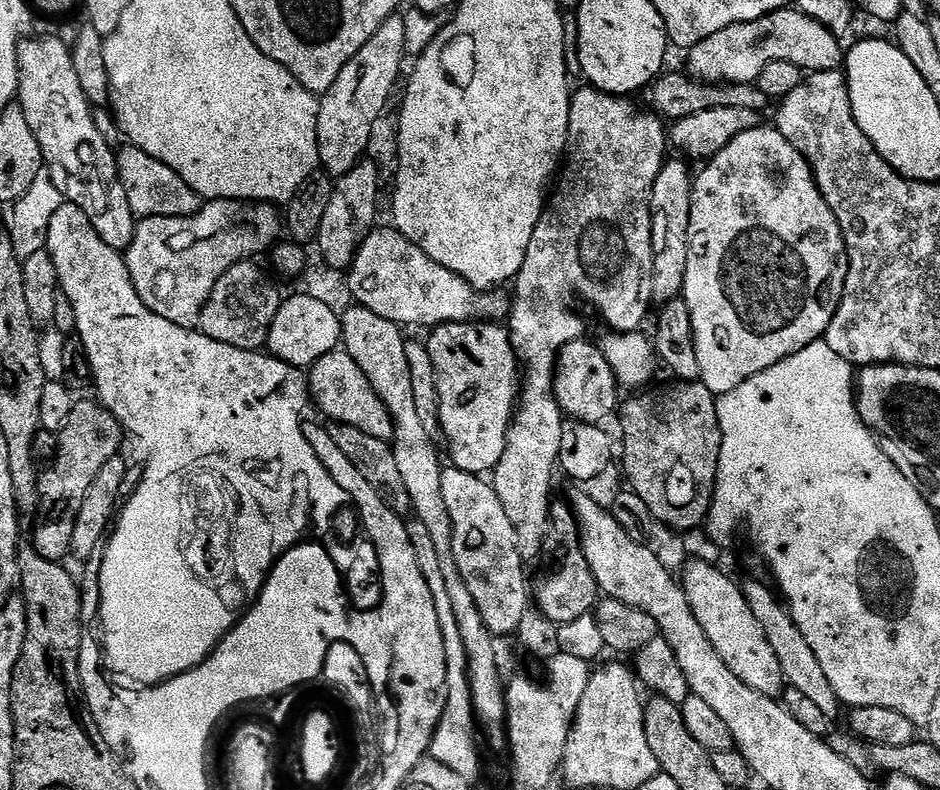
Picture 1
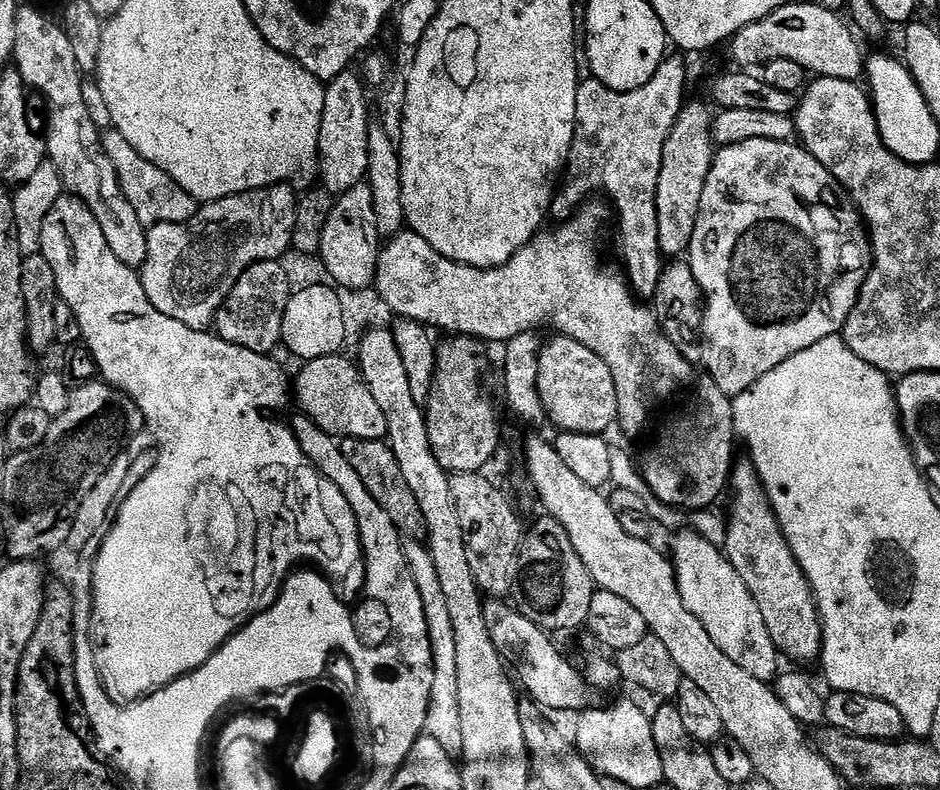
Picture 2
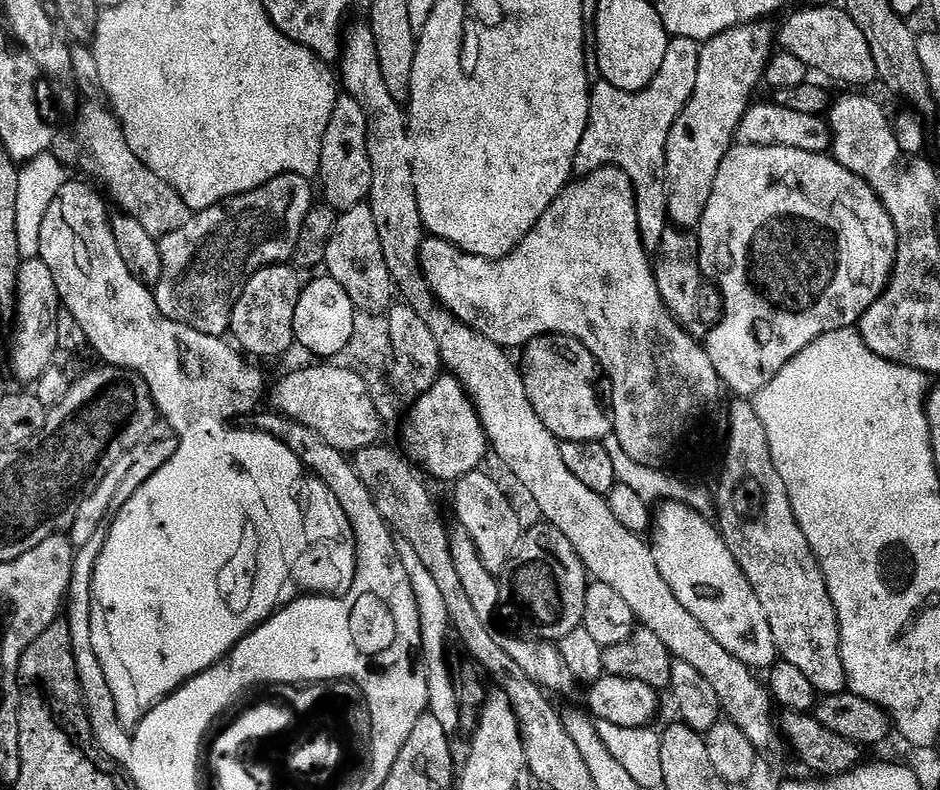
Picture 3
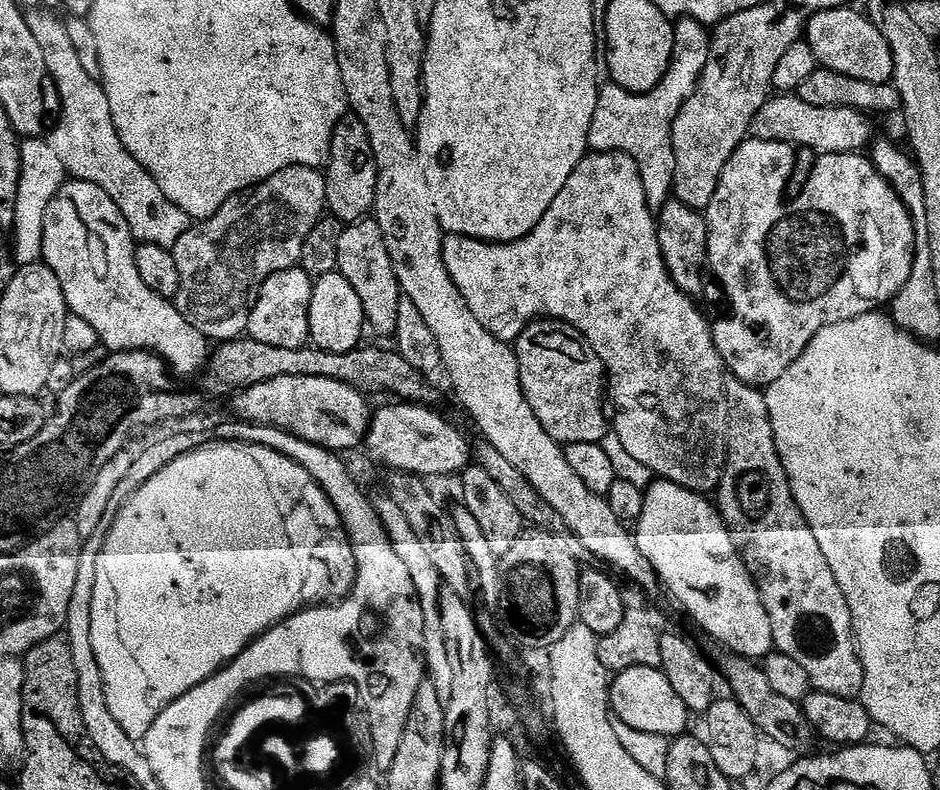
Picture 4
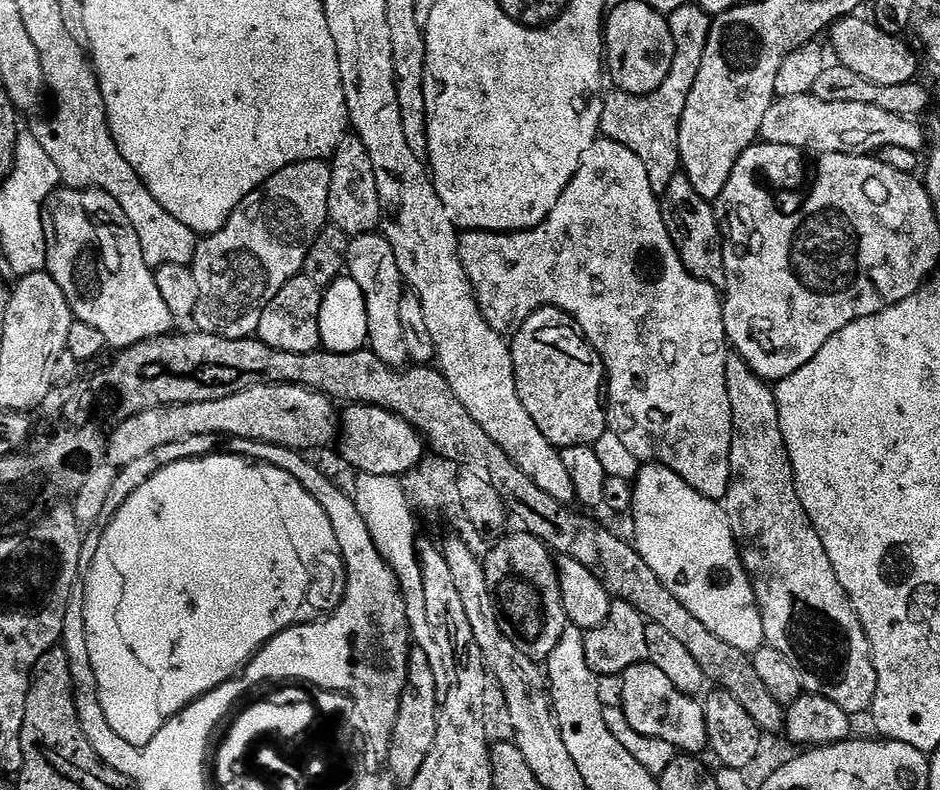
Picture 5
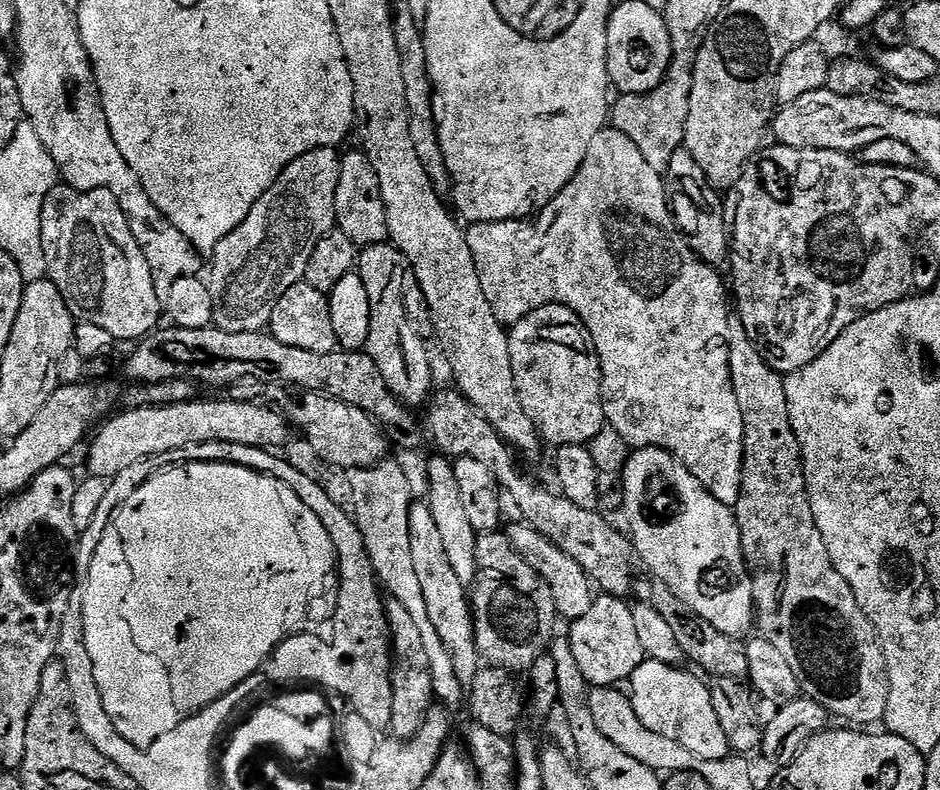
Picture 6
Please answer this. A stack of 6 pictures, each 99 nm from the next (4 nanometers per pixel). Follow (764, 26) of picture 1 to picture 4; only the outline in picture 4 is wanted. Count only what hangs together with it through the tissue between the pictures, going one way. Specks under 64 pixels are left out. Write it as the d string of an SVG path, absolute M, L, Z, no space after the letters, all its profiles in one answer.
M835 8L811 16L806 29L806 43L816 56L819 67L829 68L850 78L858 78L862 82L887 84L894 74L894 58L879 28L863 11L855 12L854 8Z

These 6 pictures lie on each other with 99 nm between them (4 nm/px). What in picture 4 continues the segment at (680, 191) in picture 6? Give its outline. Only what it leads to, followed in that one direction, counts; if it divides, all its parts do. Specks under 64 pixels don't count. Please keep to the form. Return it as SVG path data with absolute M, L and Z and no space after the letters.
M670 198L658 214L658 231L662 258L668 267L670 278L681 290L701 306L724 304L726 297L715 276L708 267L708 221L695 208L688 208L682 201Z

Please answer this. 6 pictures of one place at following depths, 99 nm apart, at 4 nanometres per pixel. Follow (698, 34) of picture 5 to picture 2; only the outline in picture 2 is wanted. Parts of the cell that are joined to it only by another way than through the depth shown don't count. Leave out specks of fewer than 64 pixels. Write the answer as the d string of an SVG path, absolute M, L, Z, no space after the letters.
M676 56L665 58L654 78L633 92L615 92L597 80L581 79L576 133L566 161L566 176L572 181L553 195L550 209L551 215L556 215L557 221L563 222L585 201L595 197L592 196L595 192L608 191L612 195L611 207L614 209L614 220L616 216L616 228L620 231L623 271L631 291L640 298L656 295L662 271L656 187L658 174L662 170L662 150L670 130L684 109L684 87L688 84L688 72L679 60L681 57Z

